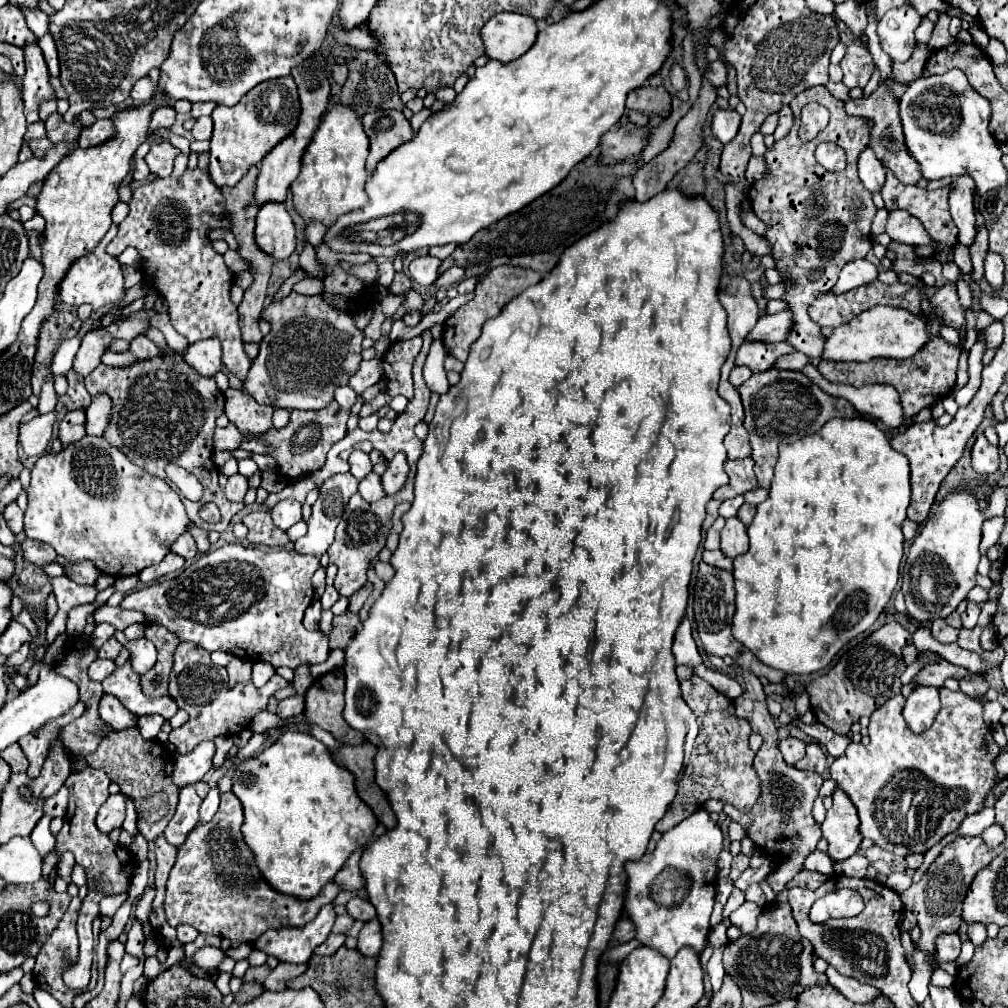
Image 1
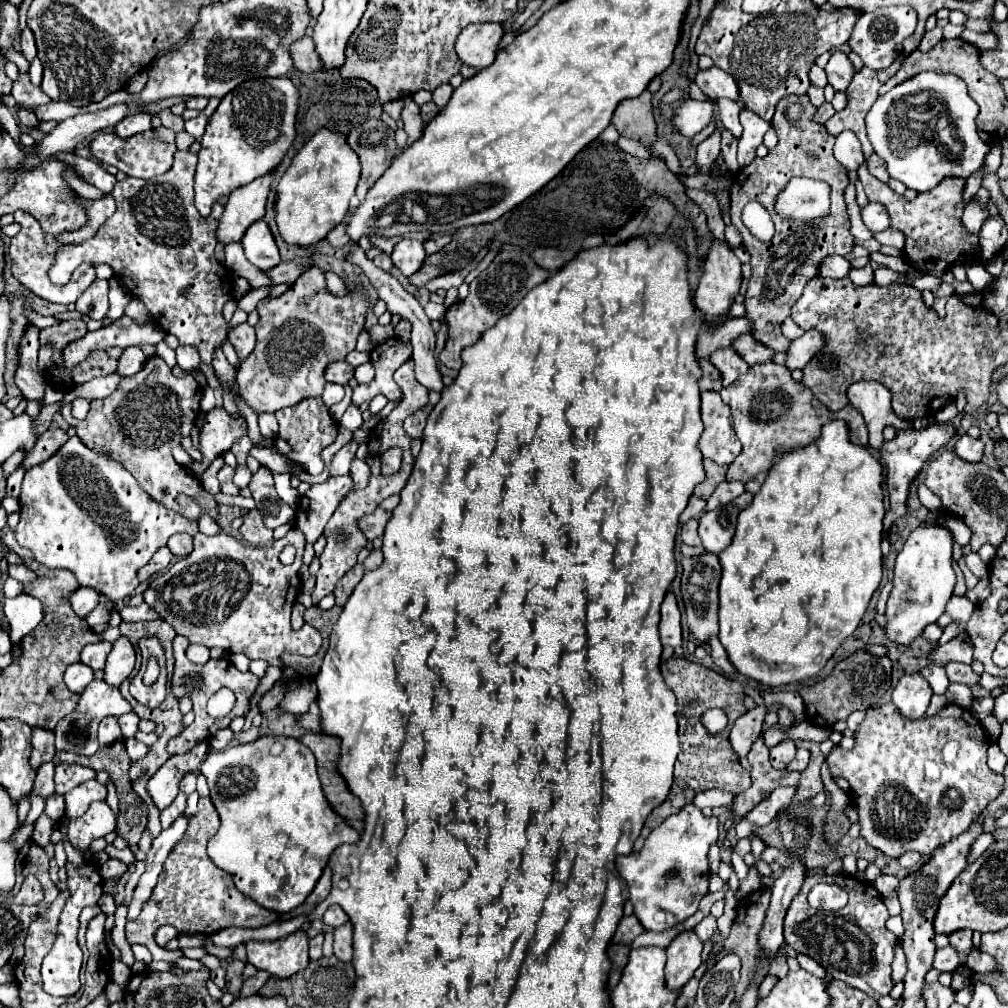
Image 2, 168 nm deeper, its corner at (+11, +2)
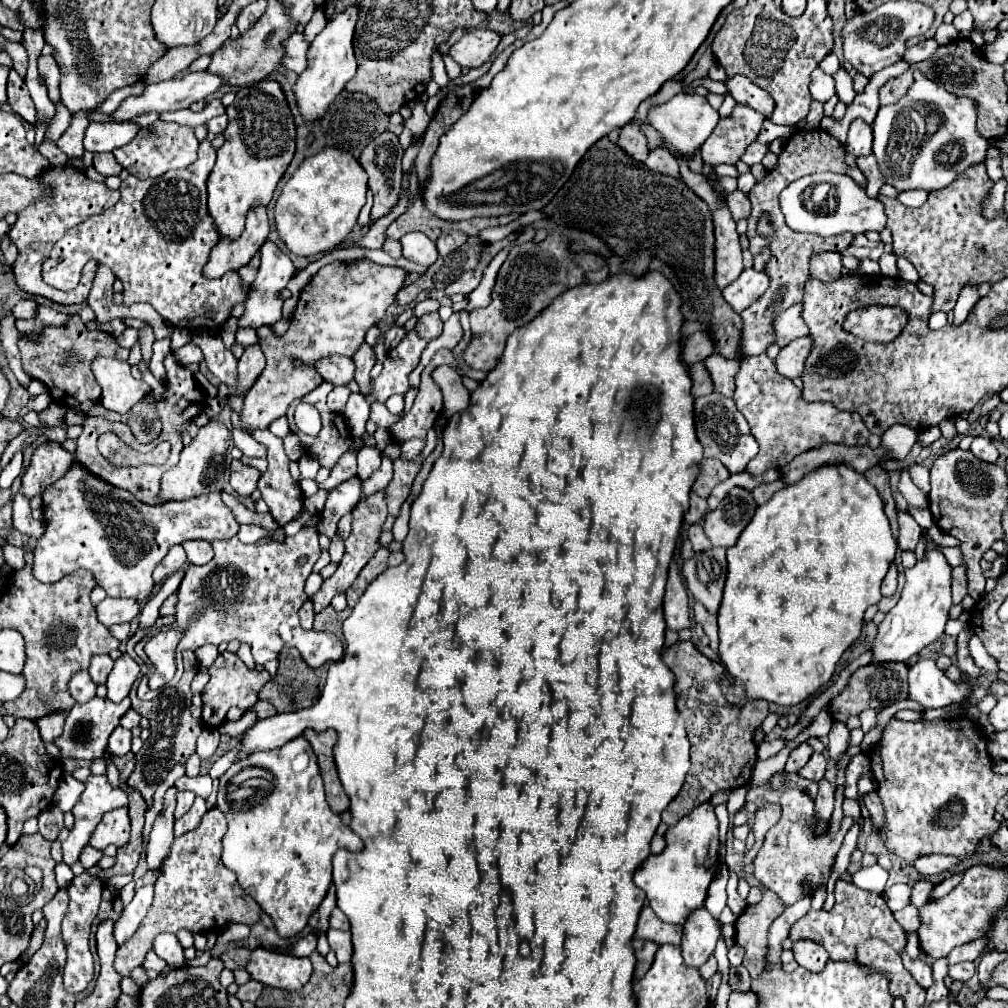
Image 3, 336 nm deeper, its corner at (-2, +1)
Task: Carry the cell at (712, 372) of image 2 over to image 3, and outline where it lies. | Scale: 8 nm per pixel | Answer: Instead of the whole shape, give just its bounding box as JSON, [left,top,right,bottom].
[689,363,715,397]

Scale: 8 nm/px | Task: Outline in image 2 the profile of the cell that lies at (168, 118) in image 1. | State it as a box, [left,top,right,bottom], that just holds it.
[114,114,152,138]

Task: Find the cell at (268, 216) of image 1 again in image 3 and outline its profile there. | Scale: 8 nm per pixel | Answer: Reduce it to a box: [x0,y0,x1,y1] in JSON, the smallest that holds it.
[239,241,295,329]

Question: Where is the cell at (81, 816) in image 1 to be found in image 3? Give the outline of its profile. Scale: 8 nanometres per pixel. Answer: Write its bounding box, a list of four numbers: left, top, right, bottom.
[62,873,103,993]

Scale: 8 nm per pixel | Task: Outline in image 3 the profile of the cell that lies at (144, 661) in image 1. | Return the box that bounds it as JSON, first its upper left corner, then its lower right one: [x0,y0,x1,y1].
[107,653,141,703]

